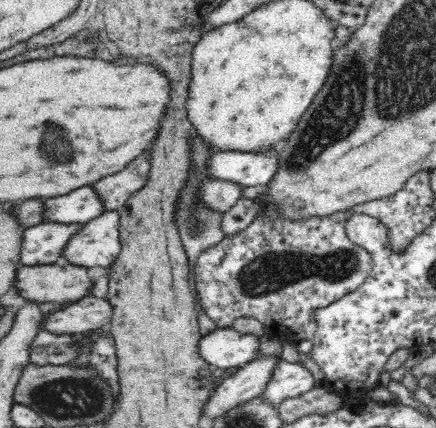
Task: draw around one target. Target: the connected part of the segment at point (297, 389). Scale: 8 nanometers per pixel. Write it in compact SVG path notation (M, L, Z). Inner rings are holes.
M279 359L272 369L272 377L268 379L259 397L262 402L278 407L284 400L298 397L316 386L310 370Z

